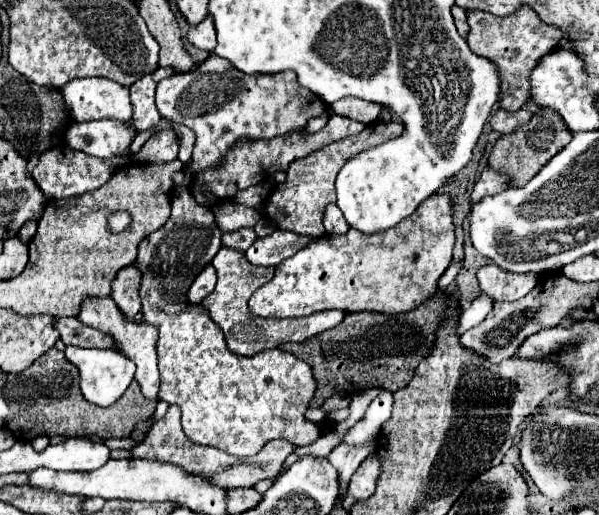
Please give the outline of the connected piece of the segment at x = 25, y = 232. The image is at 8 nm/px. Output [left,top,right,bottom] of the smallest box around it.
[17,220,38,243]

